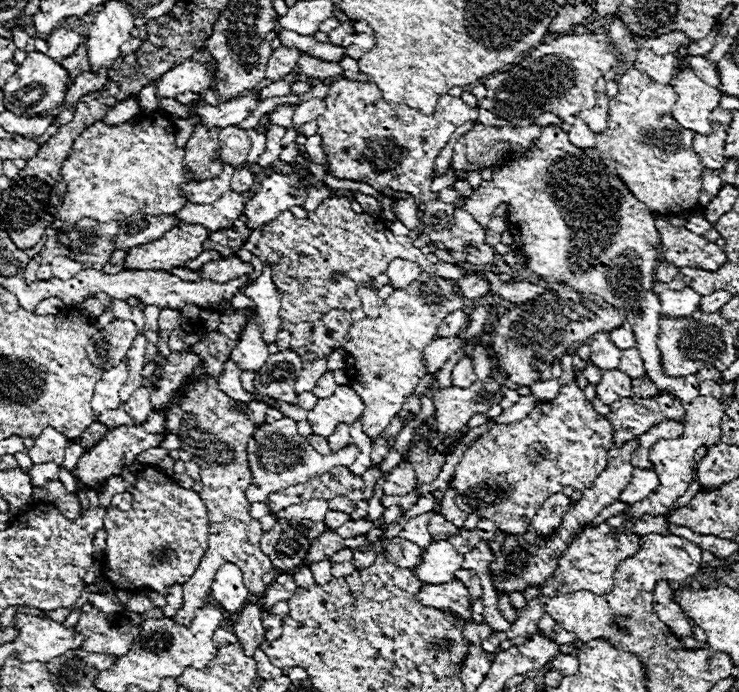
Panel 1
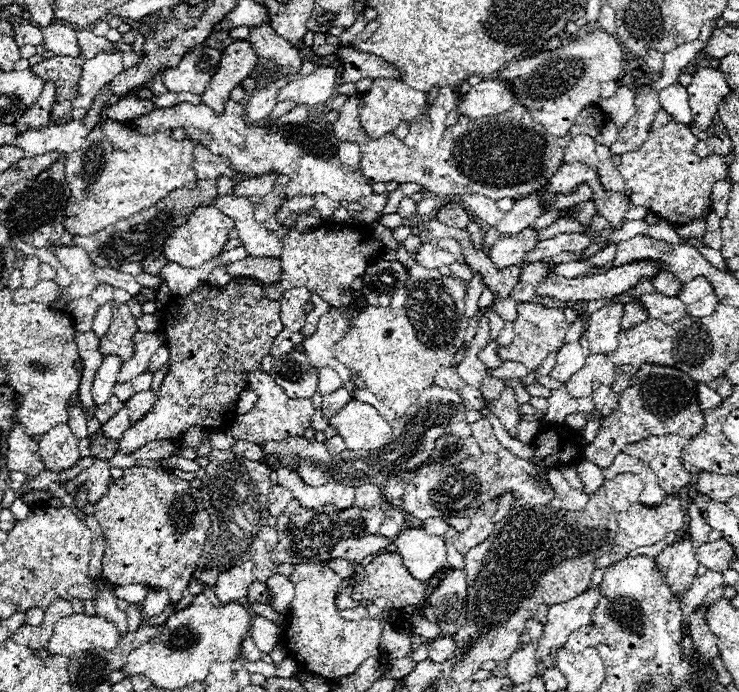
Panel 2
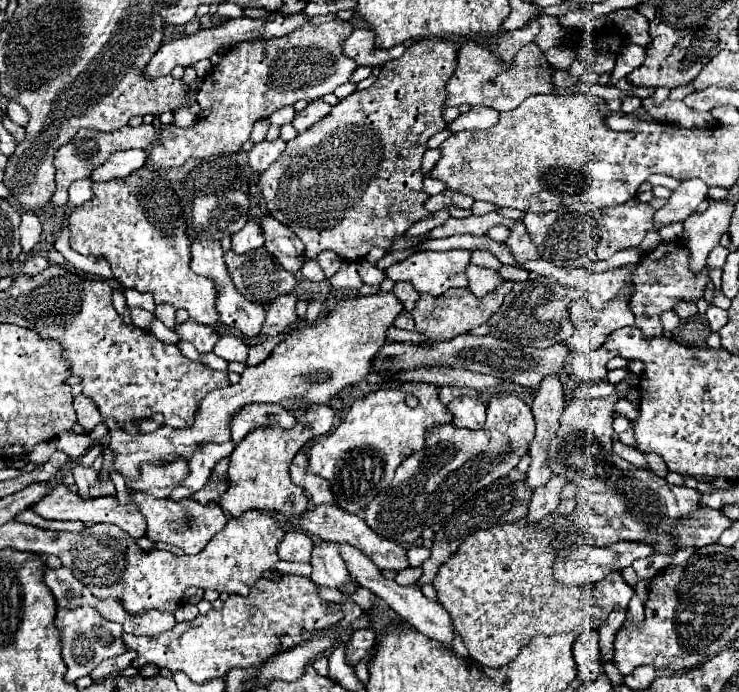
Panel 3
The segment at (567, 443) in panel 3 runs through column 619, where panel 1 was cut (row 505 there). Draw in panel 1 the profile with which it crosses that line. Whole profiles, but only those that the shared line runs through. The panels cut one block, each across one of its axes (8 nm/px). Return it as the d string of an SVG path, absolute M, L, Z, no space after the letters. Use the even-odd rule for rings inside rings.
M576 380L568 382L554 400L538 402L528 418L512 424L496 424L490 432L464 450L450 482L450 486L458 492L454 498L456 506L466 514L476 514L478 518L496 522L496 526L506 534L522 534L548 496L562 492L566 486L576 490L590 488L604 472L608 464L606 456L612 446L612 424L584 398L584 392L578 388Z

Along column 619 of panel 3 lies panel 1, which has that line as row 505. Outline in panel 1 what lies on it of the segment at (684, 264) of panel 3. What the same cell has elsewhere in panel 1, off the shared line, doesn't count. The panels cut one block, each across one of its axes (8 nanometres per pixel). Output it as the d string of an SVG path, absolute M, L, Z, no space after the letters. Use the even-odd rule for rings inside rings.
M338 466L332 468L330 472L308 480L306 484L296 484L290 488L284 488L276 494L270 494L266 504L270 512L280 512L292 504L300 504L304 500L312 498L322 498L322 500L332 500L336 496L346 496L352 502L358 500L368 500L374 492L374 484L380 476L380 468L368 468L362 476L354 476L348 468Z

